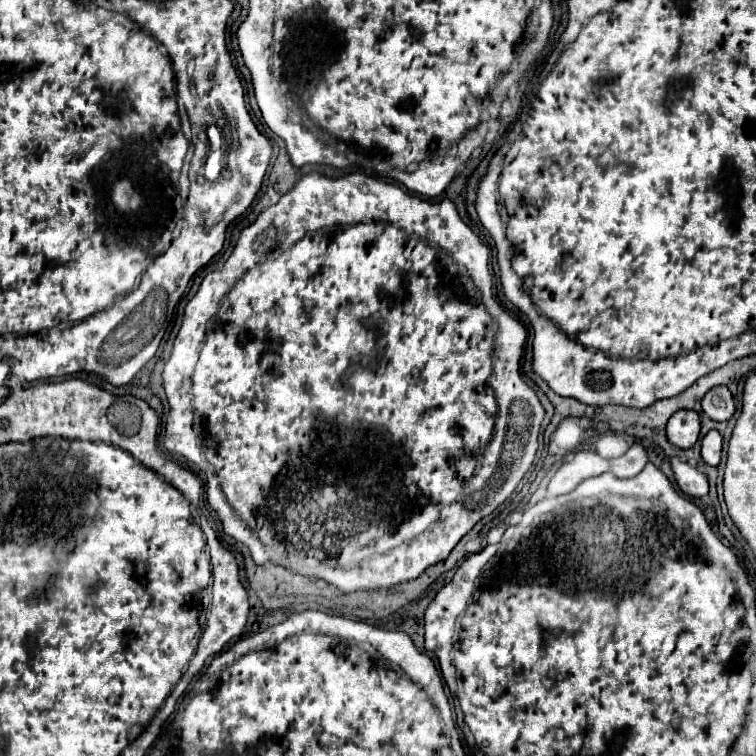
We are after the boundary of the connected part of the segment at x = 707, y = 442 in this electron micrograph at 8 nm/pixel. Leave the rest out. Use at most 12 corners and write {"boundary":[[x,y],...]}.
{"boundary":[[710,430],[702,438],[702,458],[718,466],[722,458],[722,436]]}

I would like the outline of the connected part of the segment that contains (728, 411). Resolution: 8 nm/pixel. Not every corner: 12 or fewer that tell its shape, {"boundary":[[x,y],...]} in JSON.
{"boundary":[[712,388],[702,410],[716,422],[726,422],[736,404],[728,388]]}

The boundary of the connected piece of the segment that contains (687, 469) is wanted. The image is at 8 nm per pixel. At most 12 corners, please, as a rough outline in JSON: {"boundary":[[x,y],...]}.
{"boundary":[[672,458],[676,484],[686,496],[708,494],[702,472]]}

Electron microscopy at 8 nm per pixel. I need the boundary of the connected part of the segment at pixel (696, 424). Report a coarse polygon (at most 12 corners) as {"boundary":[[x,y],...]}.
{"boundary":[[680,410],[668,420],[668,440],[692,448],[700,434],[700,416]]}

